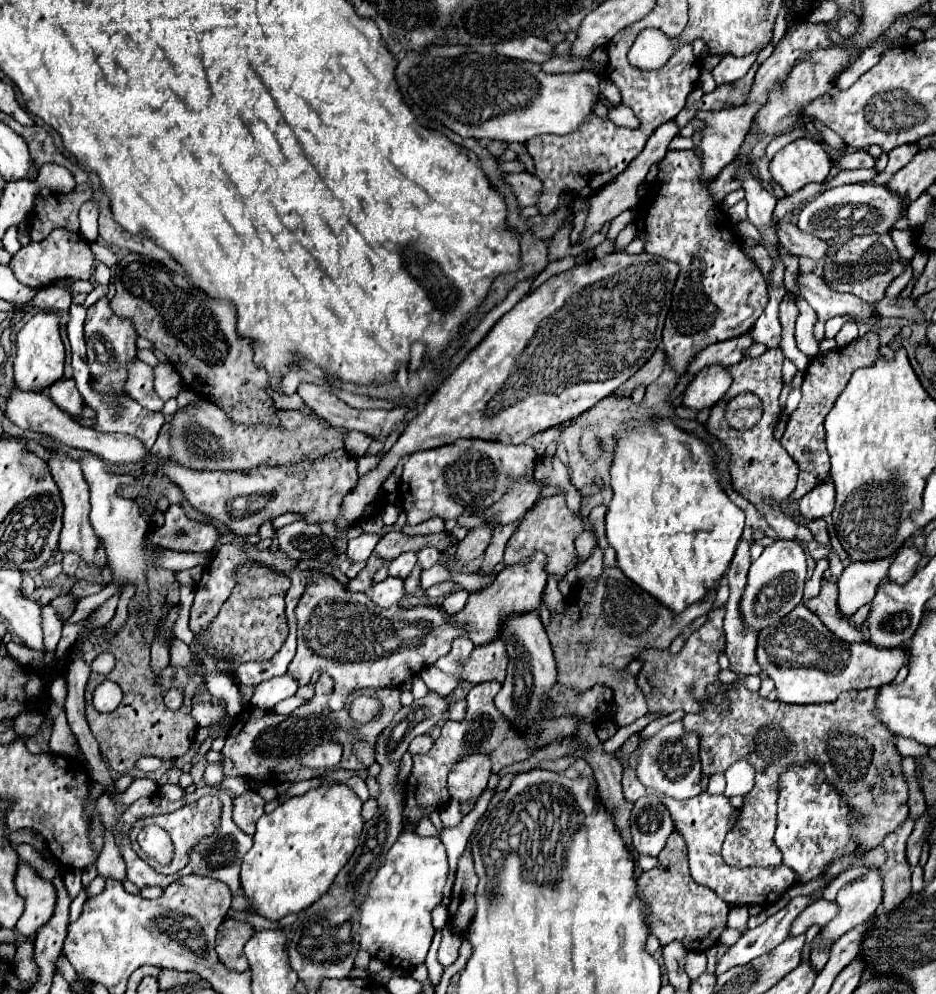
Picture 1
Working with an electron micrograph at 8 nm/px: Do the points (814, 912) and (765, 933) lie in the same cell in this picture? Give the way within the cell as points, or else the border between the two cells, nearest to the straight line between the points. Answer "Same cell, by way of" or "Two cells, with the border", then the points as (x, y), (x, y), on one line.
Two cells, with the border (789, 937), (789, 931), (798, 914), (810, 902), (824, 898)

